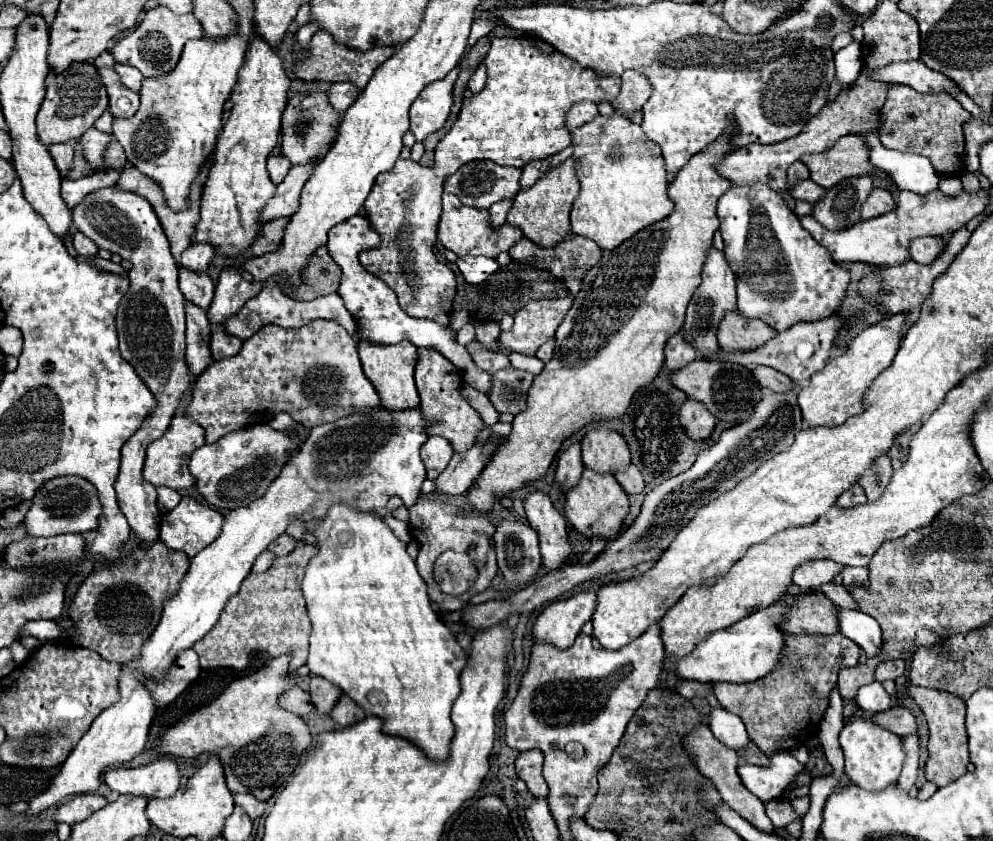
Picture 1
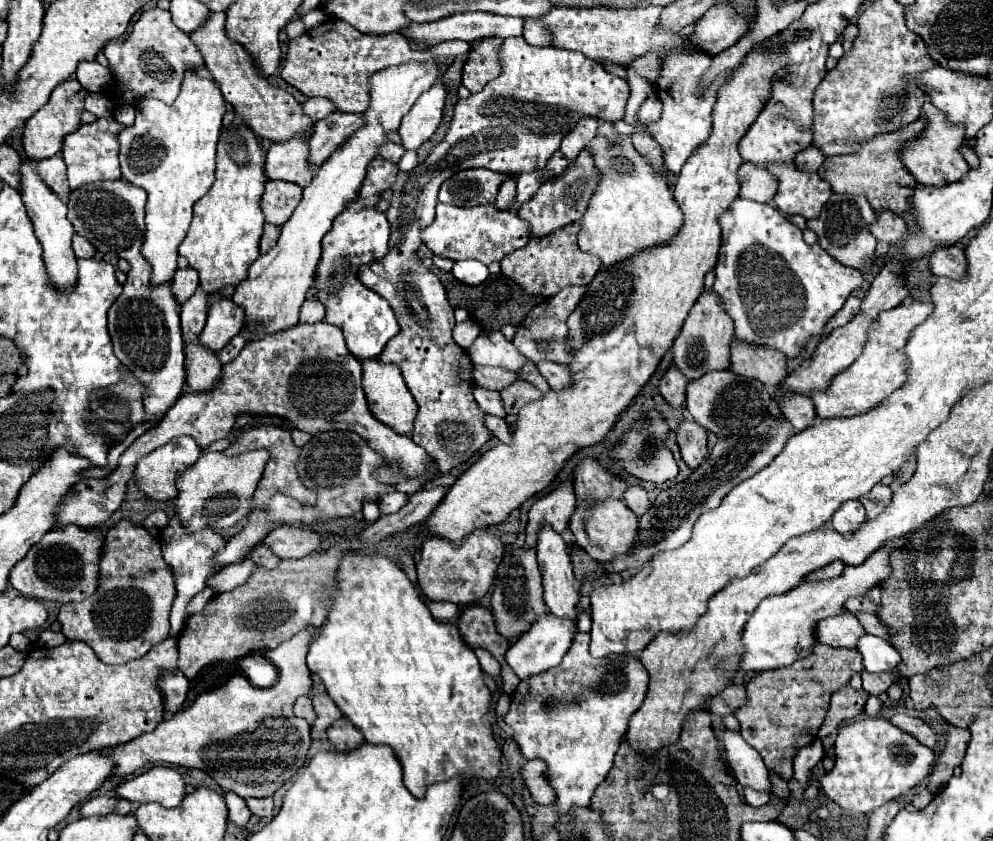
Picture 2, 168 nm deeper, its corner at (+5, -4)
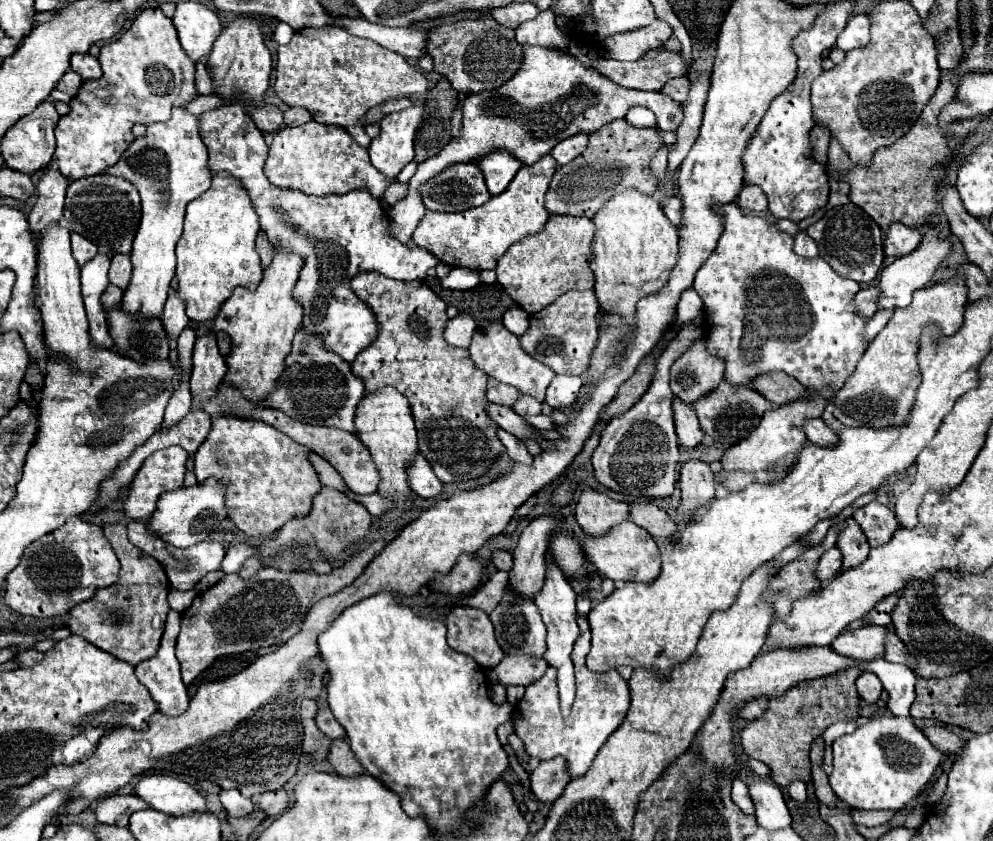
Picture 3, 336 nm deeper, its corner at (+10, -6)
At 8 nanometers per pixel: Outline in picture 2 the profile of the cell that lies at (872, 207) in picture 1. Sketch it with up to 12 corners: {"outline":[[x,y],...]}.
{"outline":[[881,210],[869,232],[879,242],[899,242],[907,230],[901,216]]}

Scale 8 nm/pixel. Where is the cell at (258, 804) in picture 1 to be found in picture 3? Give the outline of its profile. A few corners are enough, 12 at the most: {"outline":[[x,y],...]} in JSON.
{"outline":[[284,790],[254,796],[268,816],[280,816],[290,806]]}

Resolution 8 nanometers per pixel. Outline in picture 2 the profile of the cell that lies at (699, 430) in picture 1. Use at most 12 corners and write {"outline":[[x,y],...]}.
{"outline":[[691,418],[677,430],[685,464],[697,468],[707,456],[707,430]]}

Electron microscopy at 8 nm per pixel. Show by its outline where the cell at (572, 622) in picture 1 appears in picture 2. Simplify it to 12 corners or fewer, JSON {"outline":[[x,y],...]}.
{"outline":[[543,614],[505,654],[525,680],[557,666],[577,622]]}

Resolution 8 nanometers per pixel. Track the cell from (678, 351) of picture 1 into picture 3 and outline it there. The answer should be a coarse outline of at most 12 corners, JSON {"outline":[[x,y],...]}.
{"outline":[[674,398],[680,446],[692,450],[704,432],[694,408]]}

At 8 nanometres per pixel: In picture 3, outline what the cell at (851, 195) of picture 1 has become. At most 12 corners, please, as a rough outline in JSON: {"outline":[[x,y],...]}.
{"outline":[[826,214],[806,232],[820,256],[860,284],[872,284],[884,260],[882,232]]}

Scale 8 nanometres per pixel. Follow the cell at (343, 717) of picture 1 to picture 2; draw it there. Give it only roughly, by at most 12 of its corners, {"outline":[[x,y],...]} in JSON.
{"outline":[[345,716],[329,726],[327,738],[337,750],[363,742],[361,730]]}

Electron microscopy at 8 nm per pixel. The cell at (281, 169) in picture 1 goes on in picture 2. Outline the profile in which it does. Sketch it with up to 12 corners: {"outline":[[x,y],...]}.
{"outline":[[307,140],[273,144],[267,178],[307,186]]}

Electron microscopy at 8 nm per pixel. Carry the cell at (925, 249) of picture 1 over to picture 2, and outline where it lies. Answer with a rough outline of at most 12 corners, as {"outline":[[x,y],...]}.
{"outline":[[959,246],[937,248],[929,256],[935,276],[961,278],[965,254]]}

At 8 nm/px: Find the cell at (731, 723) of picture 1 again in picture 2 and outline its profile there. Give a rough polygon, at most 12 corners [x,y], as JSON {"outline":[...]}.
{"outline":[[723,730],[727,766],[741,786],[771,792],[769,770],[739,732]]}

